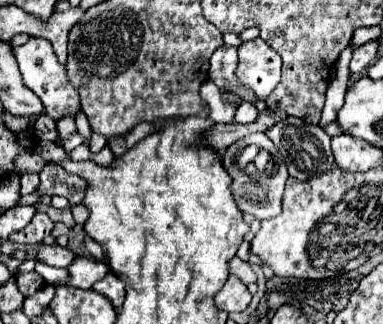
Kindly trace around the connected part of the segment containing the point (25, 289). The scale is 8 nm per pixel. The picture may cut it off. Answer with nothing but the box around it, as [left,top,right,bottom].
[16,271,44,295]

